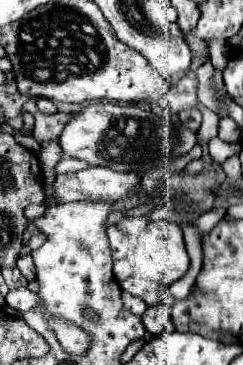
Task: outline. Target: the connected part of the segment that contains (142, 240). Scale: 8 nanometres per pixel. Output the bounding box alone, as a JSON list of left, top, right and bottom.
[127,220,189,286]

